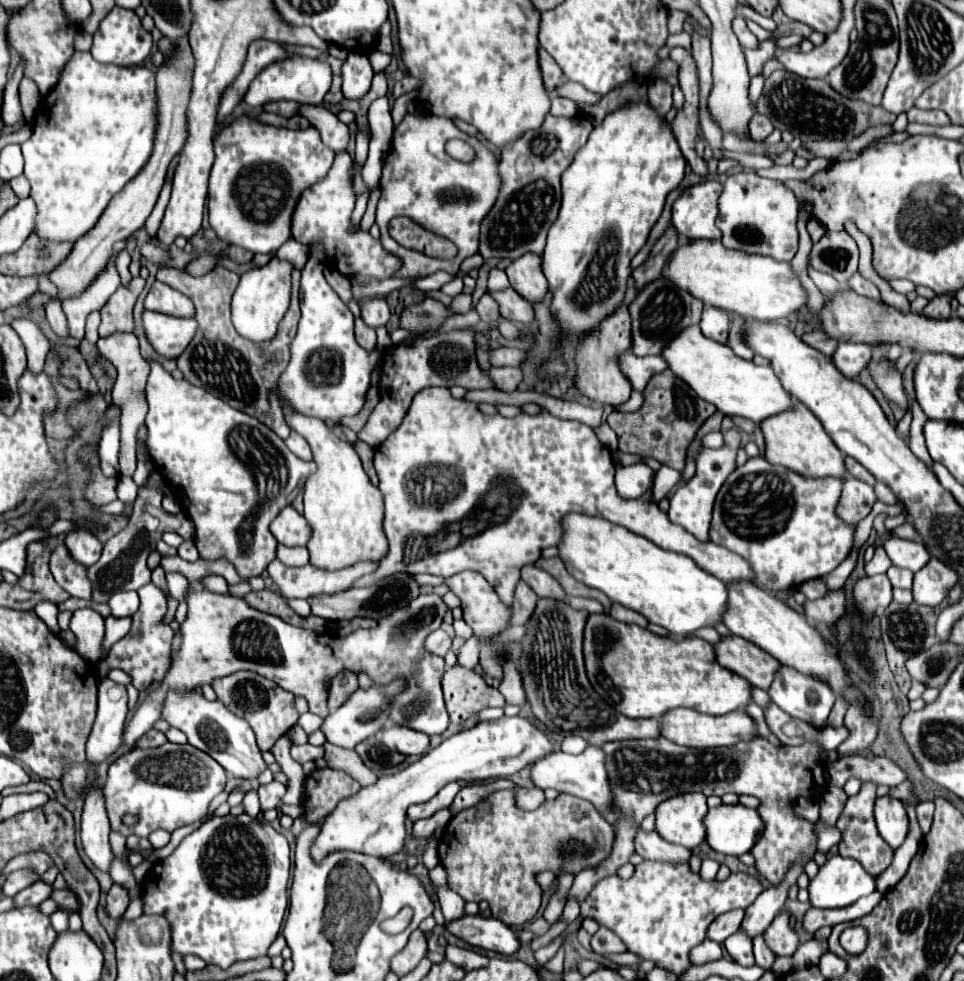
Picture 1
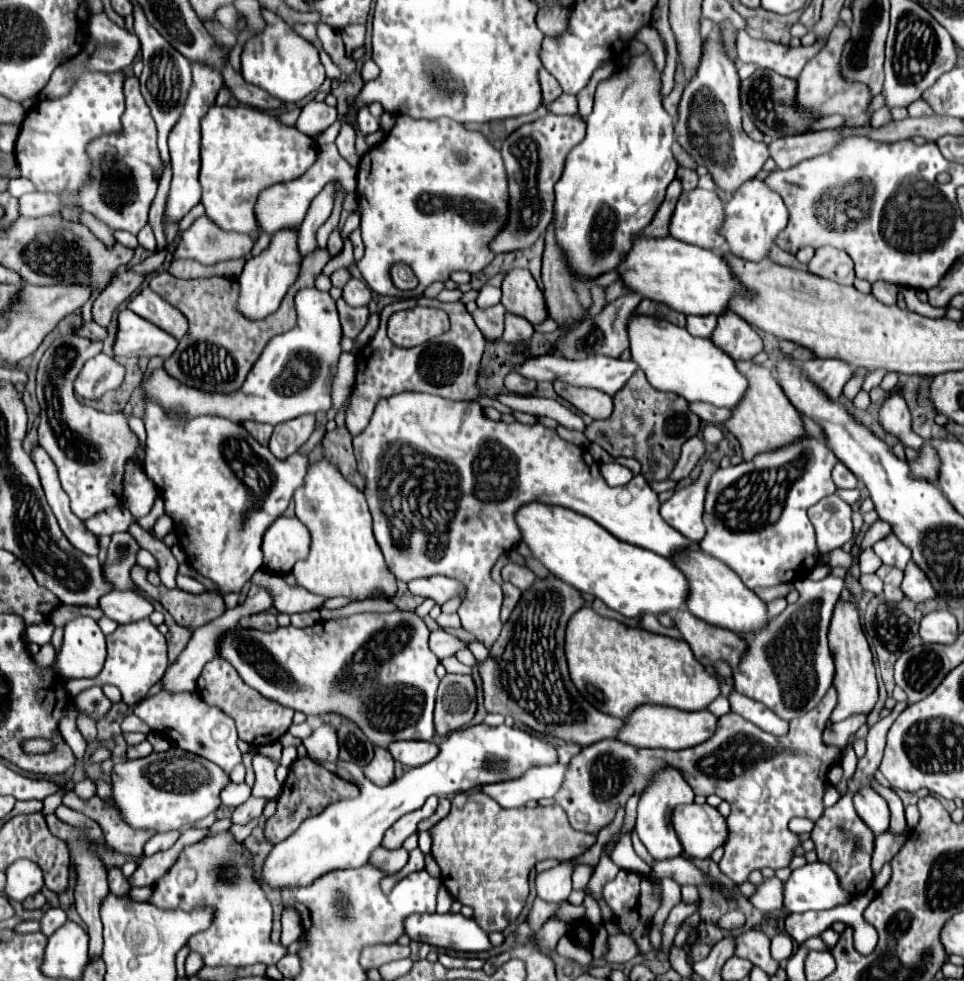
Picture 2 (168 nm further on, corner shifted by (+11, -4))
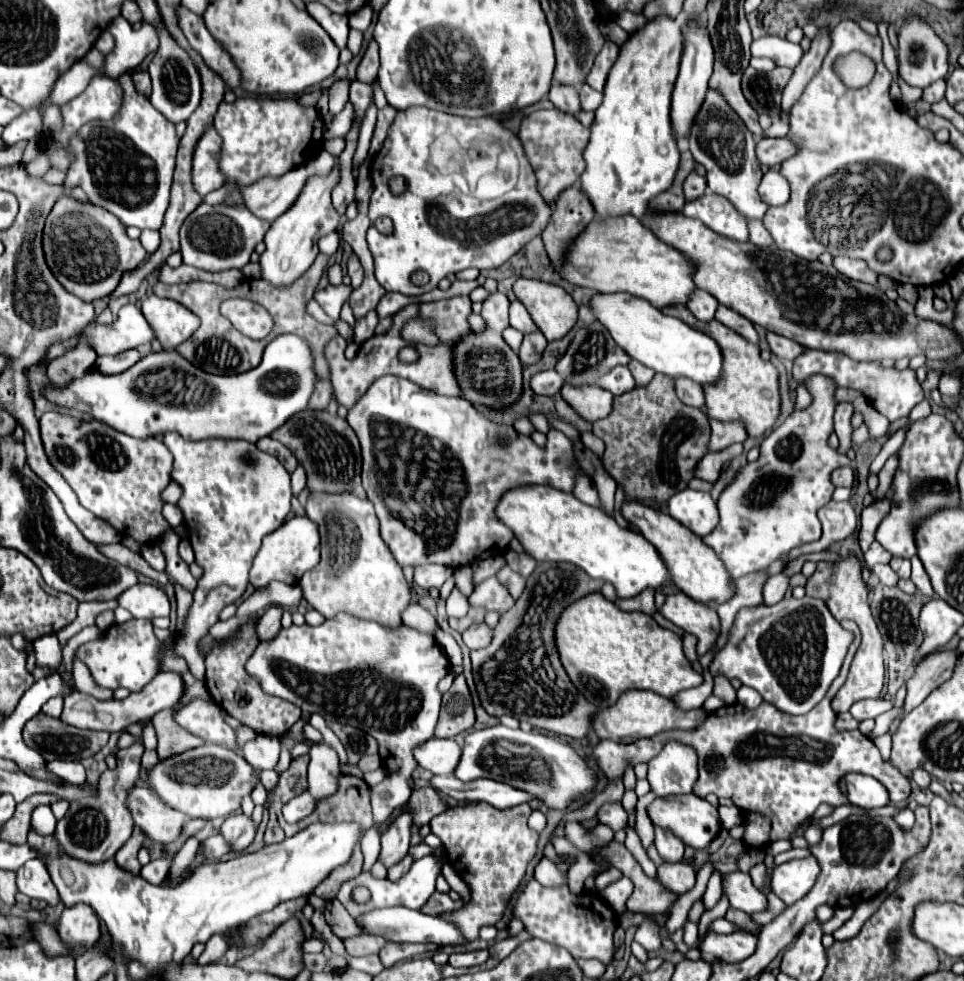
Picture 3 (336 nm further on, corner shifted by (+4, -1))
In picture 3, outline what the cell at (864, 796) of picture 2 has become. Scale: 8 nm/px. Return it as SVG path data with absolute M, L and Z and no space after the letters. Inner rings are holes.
M850 773L844 777L846 785L846 797L852 805L858 805L860 809L880 809L890 803L888 791L882 783L878 783L874 777Z

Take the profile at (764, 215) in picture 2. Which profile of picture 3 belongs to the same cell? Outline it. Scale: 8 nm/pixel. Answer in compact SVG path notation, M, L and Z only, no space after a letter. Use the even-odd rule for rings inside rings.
M770 169L764 177L762 183L758 187L760 199L770 205L770 207L780 207L782 203L786 203L790 199L790 187L788 181L774 169Z

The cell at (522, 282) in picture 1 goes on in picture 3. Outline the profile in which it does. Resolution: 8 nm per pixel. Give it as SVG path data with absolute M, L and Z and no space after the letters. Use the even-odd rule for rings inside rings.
M520 277L514 283L514 293L548 341L564 337L574 327L578 305L562 287Z

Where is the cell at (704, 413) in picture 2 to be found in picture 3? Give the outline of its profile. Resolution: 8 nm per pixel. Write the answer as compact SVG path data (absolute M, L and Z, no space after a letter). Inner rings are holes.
M674 379L676 383L676 393L678 393L678 399L690 407L698 407L698 409L704 409L706 407L706 401L704 401L704 389L696 383L692 383L690 379Z

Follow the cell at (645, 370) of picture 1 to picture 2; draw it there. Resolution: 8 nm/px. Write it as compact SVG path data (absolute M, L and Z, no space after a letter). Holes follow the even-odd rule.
M547 354L541 358L531 358L527 360L523 366L517 368L519 374L523 374L525 378L533 378L537 382L555 382L561 380L565 384L571 386L585 386L585 388L597 388L609 396L613 396L617 390L621 390L625 386L625 382L633 376L633 372L637 370L635 362L623 362L619 358L607 358L607 356L599 356L599 358L587 358L587 360L575 360L569 362L567 358L559 356L559 354Z

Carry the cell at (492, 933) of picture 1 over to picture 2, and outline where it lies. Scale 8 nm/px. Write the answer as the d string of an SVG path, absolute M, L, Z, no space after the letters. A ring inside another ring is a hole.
M411 914L403 924L405 934L415 942L457 952L483 952L491 948L489 936L479 924L461 914Z

